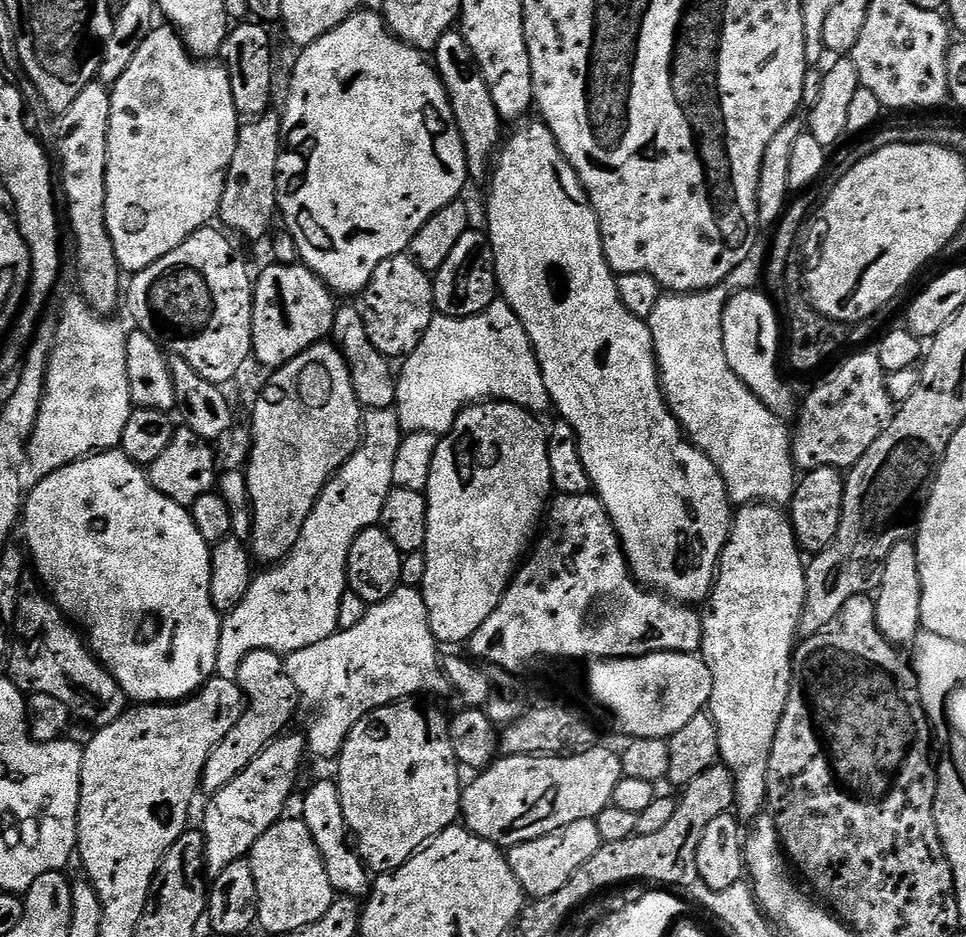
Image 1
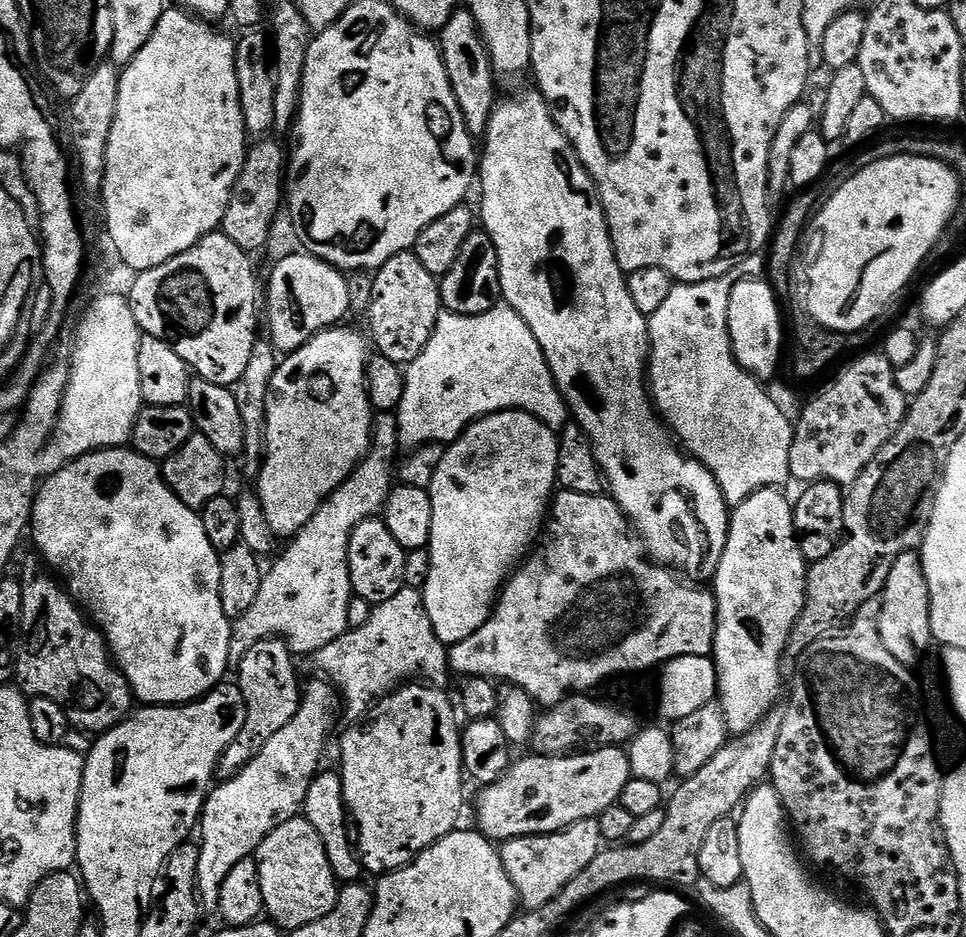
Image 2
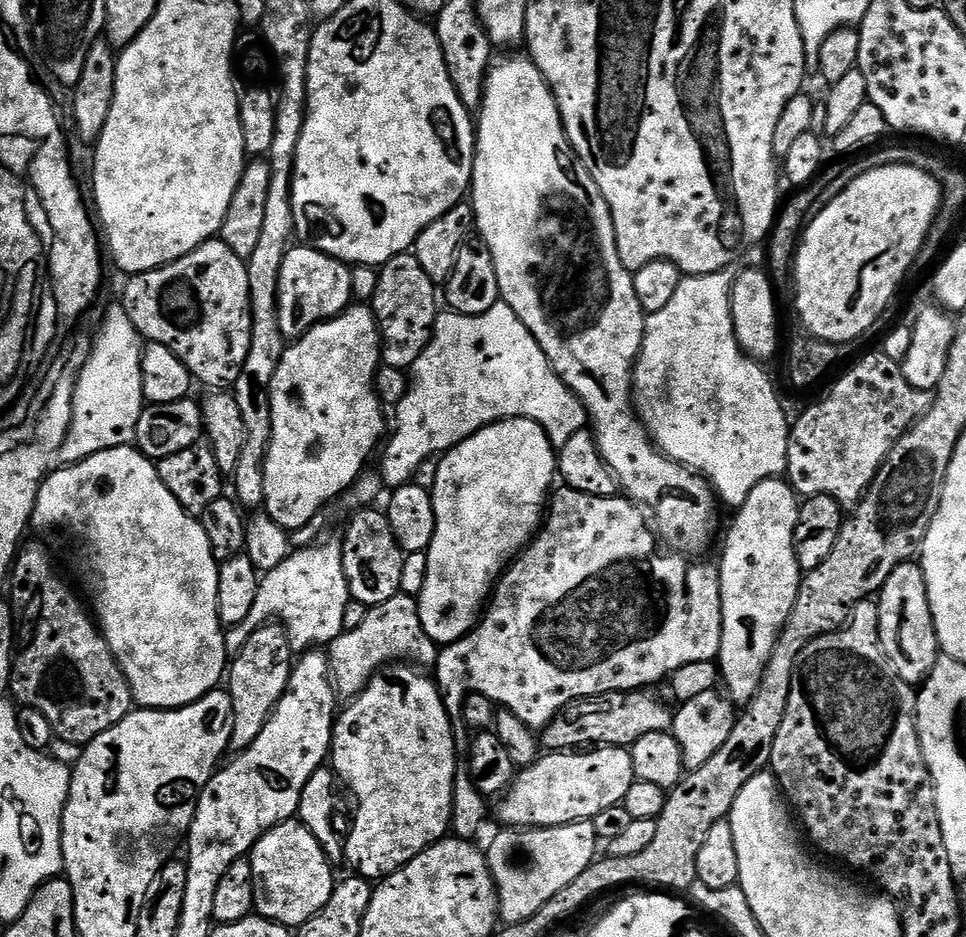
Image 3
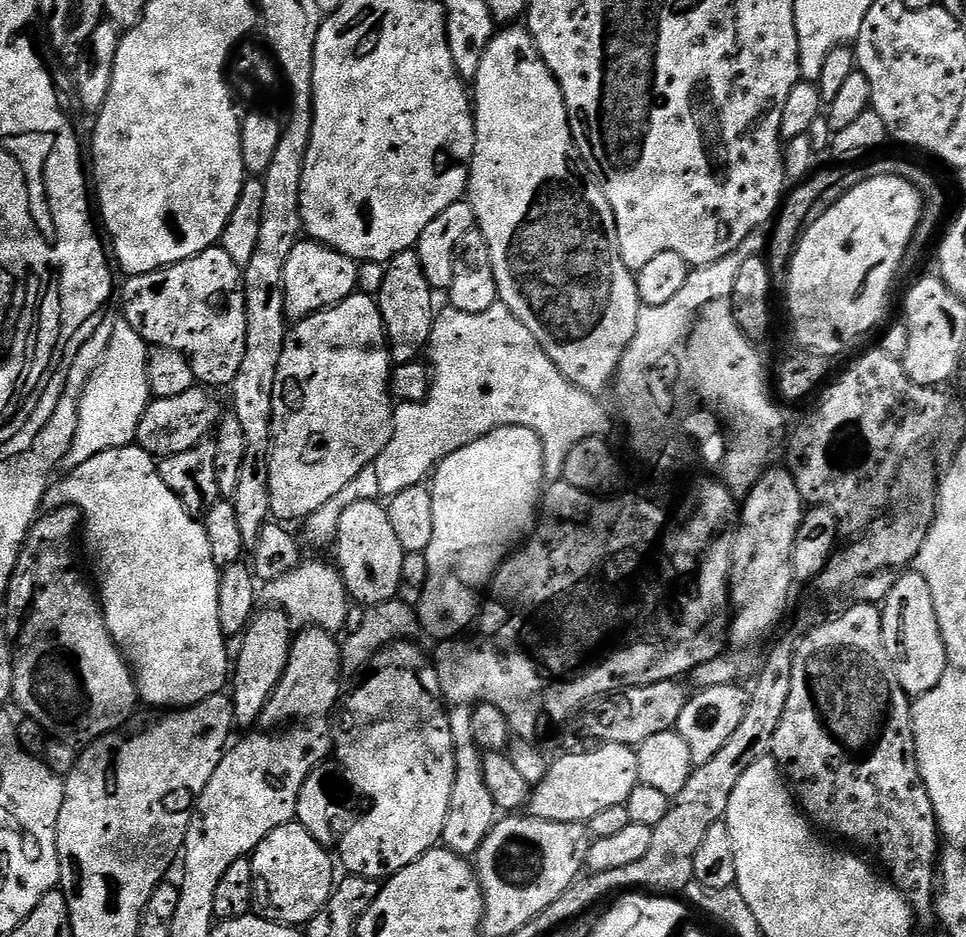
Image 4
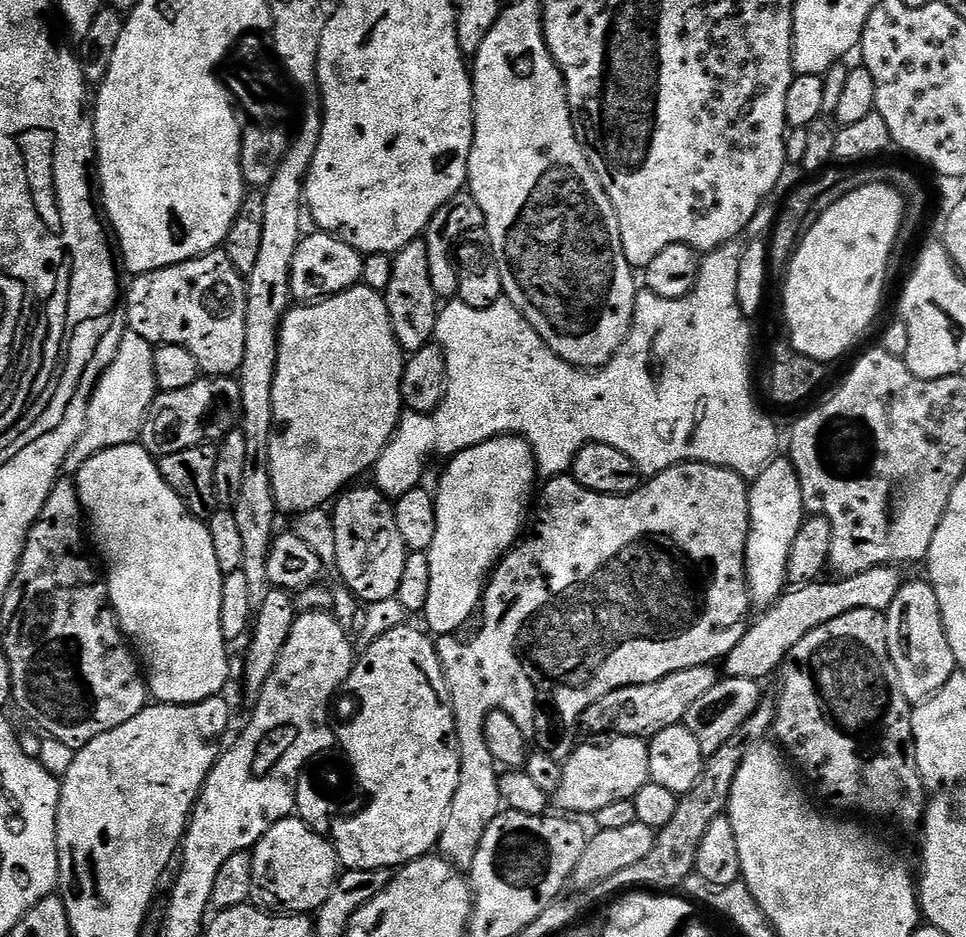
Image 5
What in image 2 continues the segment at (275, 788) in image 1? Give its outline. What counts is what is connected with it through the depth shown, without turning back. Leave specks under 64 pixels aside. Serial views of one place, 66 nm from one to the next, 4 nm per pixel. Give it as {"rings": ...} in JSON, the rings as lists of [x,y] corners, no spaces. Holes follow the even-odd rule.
{"rings":[[[327,679],[307,681],[302,692],[302,699],[293,717],[280,730],[274,733],[258,750],[258,754],[240,772],[221,779],[209,791],[200,812],[198,821],[198,872],[196,874],[196,891],[199,899],[210,910],[216,908],[218,894],[222,890],[222,882],[226,882],[226,874],[238,866],[238,862],[249,859],[259,849],[260,844],[278,826],[301,815],[306,790],[310,782],[321,771],[320,759],[324,756],[324,743],[328,740],[328,731],[332,728],[332,696],[334,688]]]}

